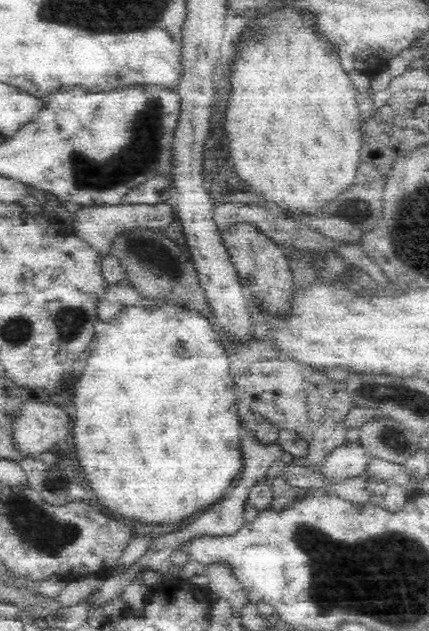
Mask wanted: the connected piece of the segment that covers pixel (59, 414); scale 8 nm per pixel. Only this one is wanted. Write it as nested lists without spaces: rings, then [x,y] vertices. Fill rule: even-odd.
[[[29,399],[24,409],[13,428],[22,451],[30,455],[56,452],[58,444],[72,441],[72,417],[64,406]]]

